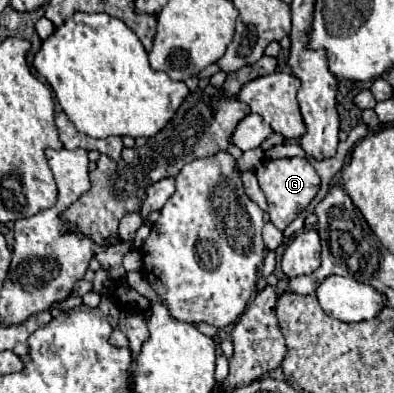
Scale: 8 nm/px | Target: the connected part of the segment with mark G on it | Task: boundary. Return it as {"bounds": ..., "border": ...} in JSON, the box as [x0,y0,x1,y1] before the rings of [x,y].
{"bounds":[256,157,320,229],"border":[[[290,157],[290,159],[264,159],[262,165],[256,169],[258,183],[268,199],[270,205],[270,221],[278,229],[286,229],[316,197],[320,191],[320,177],[312,163],[304,157]]]}

